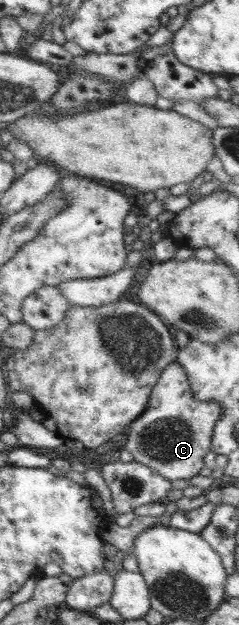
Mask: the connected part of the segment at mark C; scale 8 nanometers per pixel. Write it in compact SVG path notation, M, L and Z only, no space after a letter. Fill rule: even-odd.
M171 362L164 367L160 378L156 381L146 411L133 420L132 424L130 423L128 439L122 448L132 453L133 460L146 464L160 476L166 477L166 480L171 482L182 480L182 484L190 483L193 476L197 475L205 466L204 456L211 451L212 435L216 421L221 416L221 409L220 404L195 400L184 369L180 363Z

